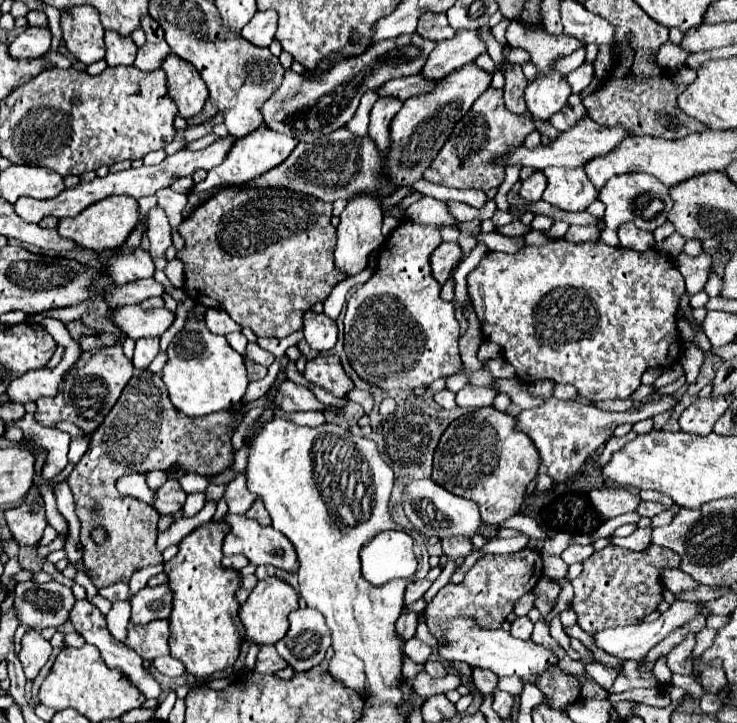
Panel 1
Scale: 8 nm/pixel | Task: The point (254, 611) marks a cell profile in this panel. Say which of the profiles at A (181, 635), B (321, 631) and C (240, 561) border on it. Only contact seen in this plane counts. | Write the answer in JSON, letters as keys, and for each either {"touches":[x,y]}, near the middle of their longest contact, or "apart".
{"A":{"touches":[241,622]},"B":{"touches":[288,625]},"C":"apart"}

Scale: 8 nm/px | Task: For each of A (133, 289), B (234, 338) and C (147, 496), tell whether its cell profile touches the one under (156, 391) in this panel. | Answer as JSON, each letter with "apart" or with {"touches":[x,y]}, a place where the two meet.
{"A":"apart","B":"apart","C":{"touches":[127,494]}}

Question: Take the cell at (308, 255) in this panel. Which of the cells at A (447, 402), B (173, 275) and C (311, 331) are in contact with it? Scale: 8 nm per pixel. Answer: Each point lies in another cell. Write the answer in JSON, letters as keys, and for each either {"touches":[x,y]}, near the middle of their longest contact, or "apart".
{"A":"apart","B":{"touches":[183,270]},"C":{"touches":[302,317]}}

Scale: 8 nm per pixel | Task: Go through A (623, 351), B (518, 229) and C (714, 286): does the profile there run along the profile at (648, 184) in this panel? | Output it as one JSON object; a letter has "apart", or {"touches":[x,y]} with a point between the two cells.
{"A":{"touches":[609,245]},"B":"apart","C":"apart"}

